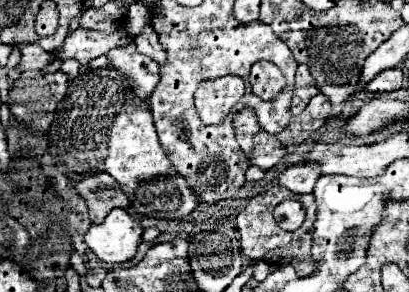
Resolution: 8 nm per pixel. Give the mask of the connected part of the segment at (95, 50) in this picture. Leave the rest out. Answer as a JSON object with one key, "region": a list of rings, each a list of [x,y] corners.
{"region":[[[77,29],[65,39],[61,49],[51,55],[59,59],[77,59],[81,65],[87,65],[91,59],[107,55],[119,45],[127,45],[127,41],[131,41],[131,35],[125,29],[117,29],[113,33]]]}

